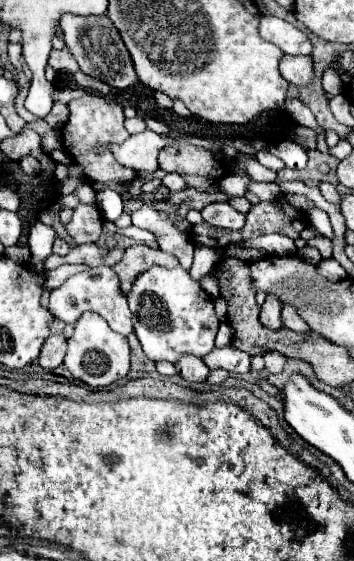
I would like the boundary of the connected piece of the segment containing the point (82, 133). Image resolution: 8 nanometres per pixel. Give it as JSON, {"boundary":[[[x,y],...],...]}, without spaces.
{"boundary":[[[86,94],[82,98],[76,98],[72,100],[70,104],[70,118],[66,122],[66,126],[62,128],[62,142],[64,146],[68,148],[68,152],[72,154],[74,162],[80,164],[84,168],[84,174],[88,180],[92,182],[110,182],[110,180],[116,180],[116,178],[128,178],[128,180],[134,180],[136,178],[136,172],[130,170],[130,168],[124,168],[120,166],[112,152],[108,148],[102,148],[98,152],[98,144],[110,144],[110,142],[124,142],[128,138],[128,132],[124,128],[124,112],[118,104],[114,102],[108,102],[104,100],[102,96],[98,94]]]}

